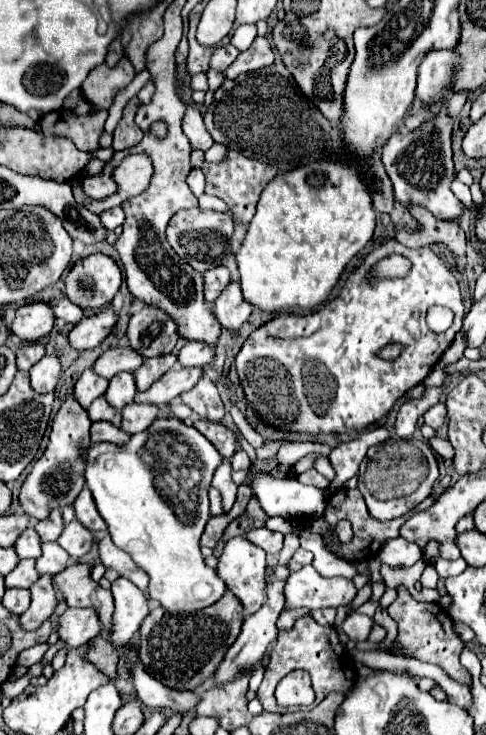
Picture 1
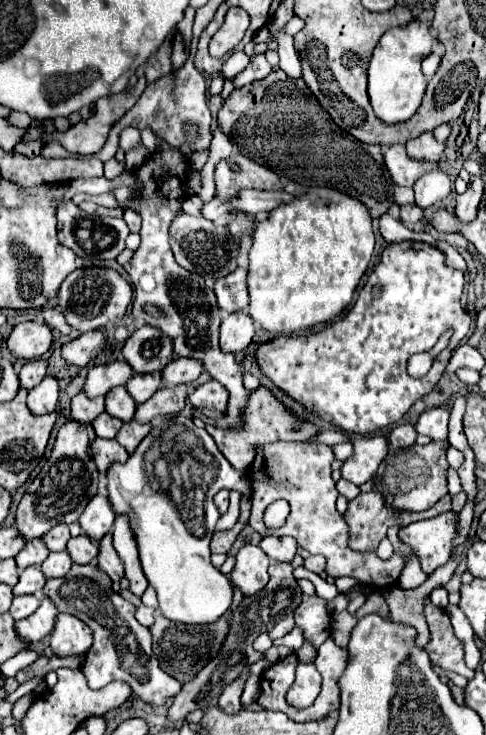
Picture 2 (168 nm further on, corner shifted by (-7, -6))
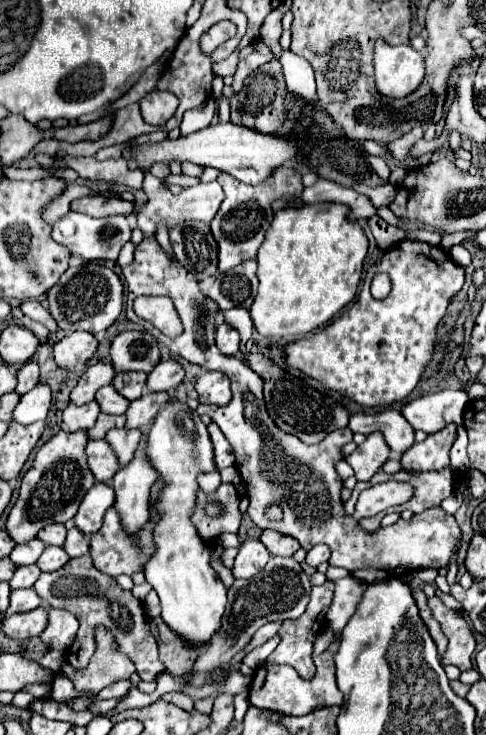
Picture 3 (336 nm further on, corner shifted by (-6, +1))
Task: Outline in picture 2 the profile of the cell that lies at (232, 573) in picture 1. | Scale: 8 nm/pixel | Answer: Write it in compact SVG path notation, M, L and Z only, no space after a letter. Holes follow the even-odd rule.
M244 544L236 554L236 566L230 574L232 584L242 590L244 596L254 596L268 584L268 556L260 546Z

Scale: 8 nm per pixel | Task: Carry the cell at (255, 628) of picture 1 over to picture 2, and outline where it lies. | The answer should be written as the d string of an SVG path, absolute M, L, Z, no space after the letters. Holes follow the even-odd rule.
M246 668L232 684L228 684L228 686L222 690L220 700L218 700L218 706L220 706L224 712L234 714L234 712L238 712L238 710L242 708L240 696L242 696L242 690L244 690L244 684L246 684L248 676L250 676L250 668Z

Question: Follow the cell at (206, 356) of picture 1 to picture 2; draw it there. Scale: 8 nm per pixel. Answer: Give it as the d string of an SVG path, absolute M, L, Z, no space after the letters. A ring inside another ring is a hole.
M176 358L172 360L164 370L164 386L178 386L178 384L192 384L200 374L202 374L204 366L200 364L200 360L192 360L192 358Z

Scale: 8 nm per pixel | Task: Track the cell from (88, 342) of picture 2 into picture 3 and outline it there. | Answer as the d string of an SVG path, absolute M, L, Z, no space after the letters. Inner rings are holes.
M75 331L65 335L53 345L53 357L59 367L75 367L77 363L87 363L97 351L97 339L87 331Z

